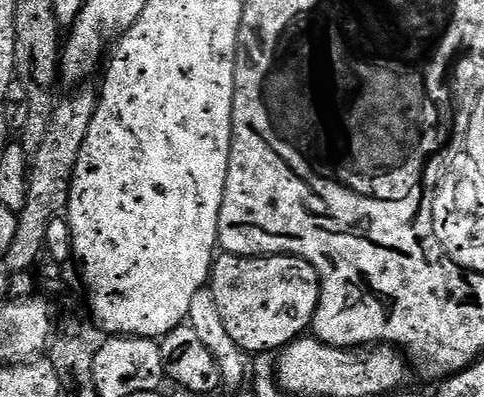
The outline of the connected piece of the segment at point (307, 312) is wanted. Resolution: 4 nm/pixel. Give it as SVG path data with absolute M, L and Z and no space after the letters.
M227 254L217 255L212 265L212 275L210 277L210 287L214 294L214 300L218 302L218 312L222 314L222 322L226 325L226 330L230 333L230 338L234 338L234 342L238 342L238 346L246 354L252 352L260 352L256 354L272 354L277 350L283 350L292 343L293 340L301 339L311 329L312 320L316 316L316 310L320 307L320 293L322 285L320 283L320 275L316 273L316 267L310 262L306 262L297 256L229 256Z

